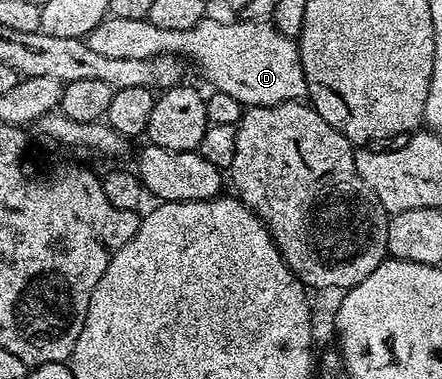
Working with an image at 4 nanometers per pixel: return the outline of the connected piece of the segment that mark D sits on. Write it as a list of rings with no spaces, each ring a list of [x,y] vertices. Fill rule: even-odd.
[[[107,17],[103,19],[100,25],[96,25],[96,29],[92,29],[90,34],[85,38],[86,43],[95,53],[101,53],[103,57],[140,57],[141,59],[151,59],[157,55],[176,55],[183,60],[189,61],[194,59],[196,66],[202,70],[202,75],[211,84],[209,85],[215,91],[223,91],[230,94],[231,97],[236,97],[236,101],[242,103],[243,108],[247,107],[267,107],[268,105],[280,105],[281,103],[296,103],[307,98],[306,93],[306,78],[304,77],[304,69],[302,68],[302,61],[300,53],[298,52],[298,44],[291,36],[280,33],[274,28],[273,22],[266,19],[248,19],[239,17],[234,19],[231,23],[221,23],[218,19],[207,17],[201,19],[199,23],[192,29],[156,29],[156,25],[152,25],[149,19],[129,19],[128,17]]]

